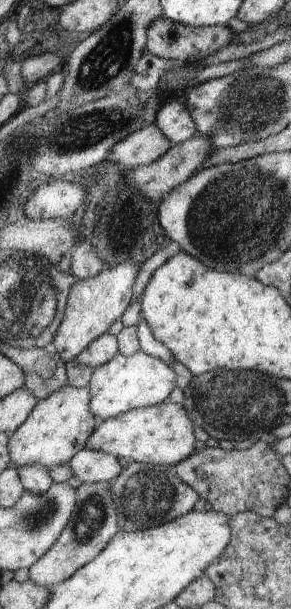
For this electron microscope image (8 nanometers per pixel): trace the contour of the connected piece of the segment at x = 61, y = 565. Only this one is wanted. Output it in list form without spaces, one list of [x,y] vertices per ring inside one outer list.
[[[110,482],[83,483],[77,488],[76,505],[70,521],[56,538],[55,544],[29,567],[29,580],[32,583],[49,589],[61,584],[92,561],[105,545],[108,545],[111,537],[120,531],[115,503],[110,495],[110,484]]]

